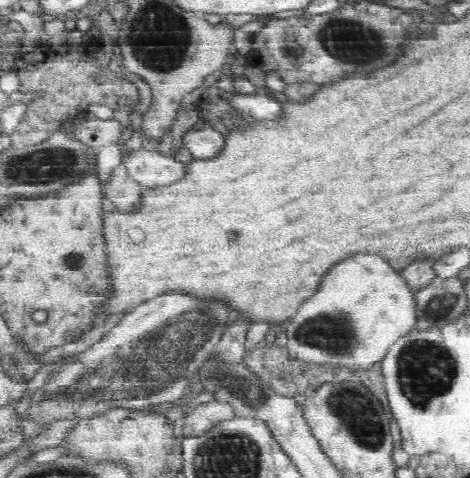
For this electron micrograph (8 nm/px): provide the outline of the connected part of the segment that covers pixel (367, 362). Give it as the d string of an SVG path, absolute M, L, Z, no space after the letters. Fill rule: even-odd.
M354 252L324 274L316 294L306 300L287 322L288 349L296 359L326 363L357 372L385 359L392 344L414 329L418 320L416 290L392 264L374 252Z

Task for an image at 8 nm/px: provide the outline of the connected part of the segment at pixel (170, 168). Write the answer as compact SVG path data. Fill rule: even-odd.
M156 150L124 153L121 164L129 176L145 188L165 187L183 179L188 174L188 164L179 162L172 154Z

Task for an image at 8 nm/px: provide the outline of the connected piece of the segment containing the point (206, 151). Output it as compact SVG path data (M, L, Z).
M204 128L200 131L192 131L183 140L194 159L210 160L221 155L225 151L229 138L220 134L218 130Z

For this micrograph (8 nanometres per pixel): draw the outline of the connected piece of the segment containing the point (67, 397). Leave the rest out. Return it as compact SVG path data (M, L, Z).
M168 292L154 296L130 314L126 314L100 342L88 347L77 361L70 363L58 374L51 376L49 383L41 389L42 407L30 407L30 423L45 422L49 418L69 416L69 412L79 410L86 416L115 407L138 410L164 409L172 402L178 402L189 391L189 383L194 380L198 366L216 350L230 320L230 306L222 300L198 298L184 292Z

